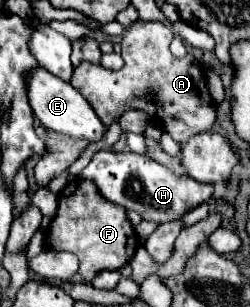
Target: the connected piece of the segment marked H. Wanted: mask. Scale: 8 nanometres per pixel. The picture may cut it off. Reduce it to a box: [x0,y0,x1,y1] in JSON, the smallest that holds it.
[81,151,213,225]

